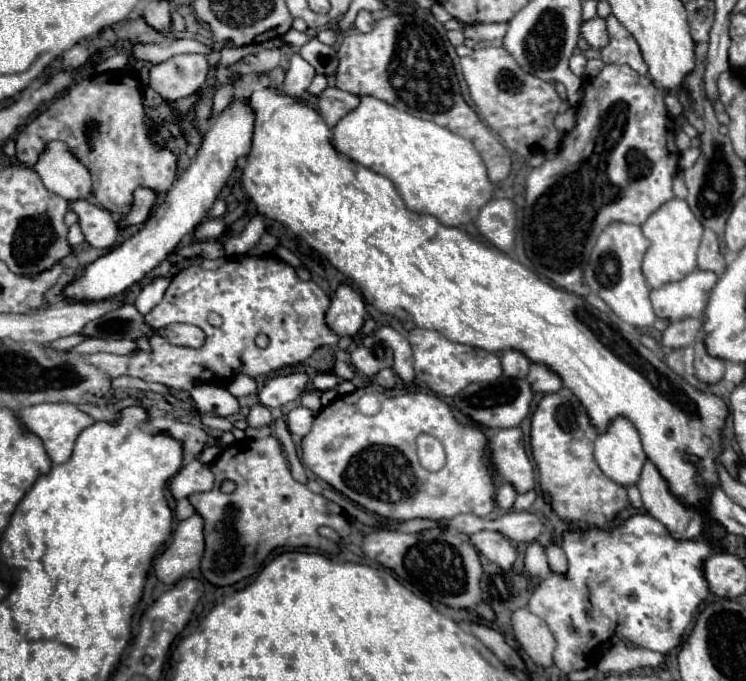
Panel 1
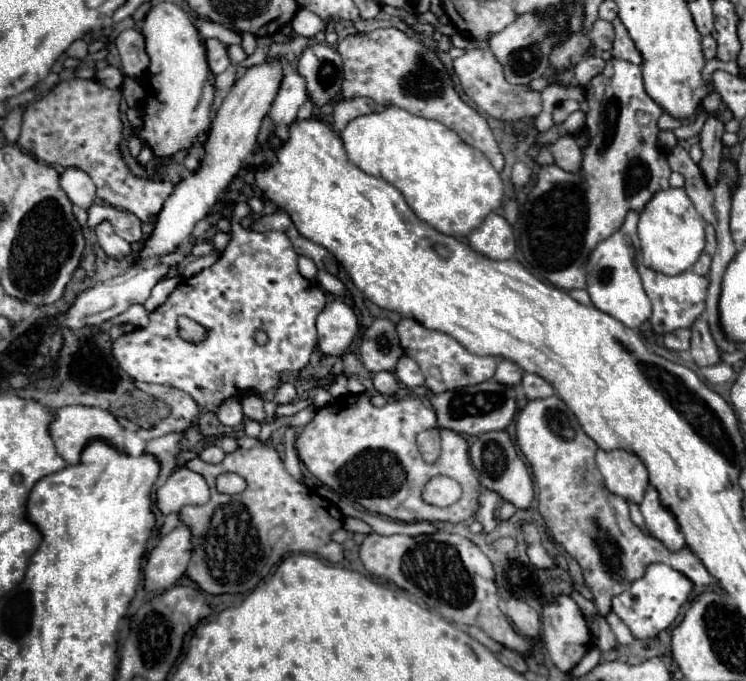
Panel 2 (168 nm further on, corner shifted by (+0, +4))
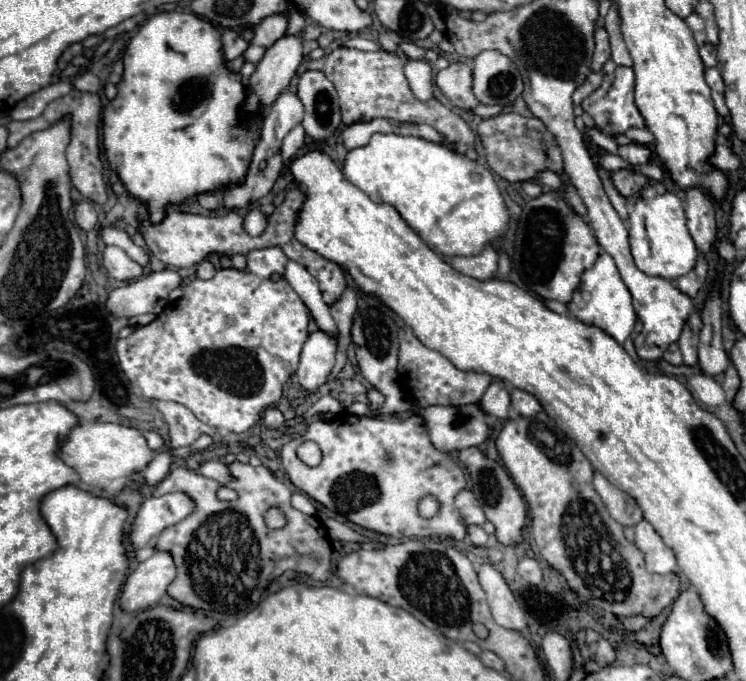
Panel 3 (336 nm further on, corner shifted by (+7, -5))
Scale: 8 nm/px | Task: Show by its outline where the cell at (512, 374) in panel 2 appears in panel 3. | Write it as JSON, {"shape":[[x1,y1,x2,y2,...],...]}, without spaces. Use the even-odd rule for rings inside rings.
{"shape":[[492,382,482,396,482,410,494,418,506,418,510,408,510,394,502,382]]}

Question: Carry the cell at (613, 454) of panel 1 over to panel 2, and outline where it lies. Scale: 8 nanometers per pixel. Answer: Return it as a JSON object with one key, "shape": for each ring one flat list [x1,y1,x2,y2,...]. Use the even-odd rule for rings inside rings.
{"shape":[[597,449,597,467,611,493,627,501,641,503,645,487,649,483,649,475,647,467,635,453,625,449]]}

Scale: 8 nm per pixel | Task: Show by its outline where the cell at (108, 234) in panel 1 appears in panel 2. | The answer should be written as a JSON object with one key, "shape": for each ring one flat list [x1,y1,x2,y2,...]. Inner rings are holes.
{"shape":[[103,221,103,223,99,223,99,225,95,227,95,235,97,235,99,245,103,247,103,251,105,251,107,255,115,257,115,259,125,257,125,255,131,251,129,243,127,243,125,239,121,239,107,221]]}

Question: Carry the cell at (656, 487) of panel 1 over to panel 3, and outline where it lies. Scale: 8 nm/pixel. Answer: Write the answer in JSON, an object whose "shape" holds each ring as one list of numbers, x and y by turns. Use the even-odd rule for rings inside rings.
{"shape":[[642,520,634,530,636,530,636,546,644,554,646,570,652,574,676,572,674,552,666,548,656,530,646,520]]}

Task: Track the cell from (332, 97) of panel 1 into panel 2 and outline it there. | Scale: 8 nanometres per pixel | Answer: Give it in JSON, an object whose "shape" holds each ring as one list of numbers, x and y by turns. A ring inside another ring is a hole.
{"shape":[[341,97,333,105,333,125,341,131,351,119,355,119,359,115,367,115,371,111,381,111,381,109,383,107,377,105,375,101,371,101,369,97,353,97,353,99]]}

